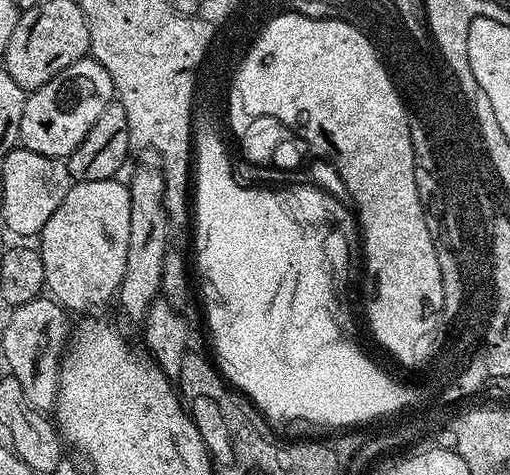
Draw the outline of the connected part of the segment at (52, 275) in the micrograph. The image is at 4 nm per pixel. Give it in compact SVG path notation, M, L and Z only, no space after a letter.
M124 180L78 181L70 185L63 203L39 234L39 252L46 272L44 288L54 301L74 314L103 308L118 296L123 283L130 235L131 195Z

